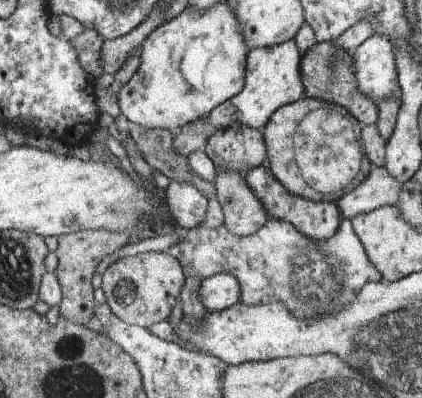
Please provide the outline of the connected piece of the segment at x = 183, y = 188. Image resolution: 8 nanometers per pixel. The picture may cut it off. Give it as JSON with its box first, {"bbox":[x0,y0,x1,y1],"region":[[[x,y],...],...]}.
{"bbox":[164,180,209,229],"region":[[[170,180],[164,192],[171,218],[181,227],[193,229],[205,220],[209,201],[197,186],[179,180]]]}

